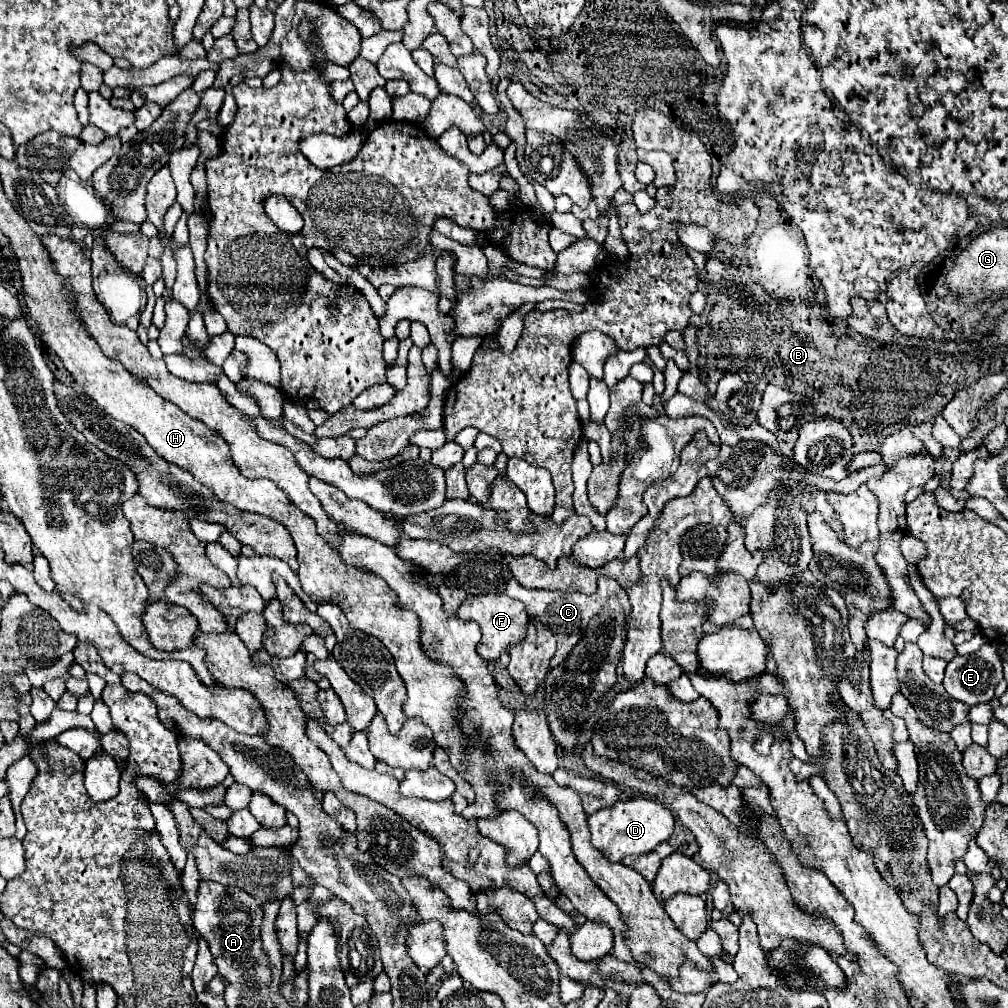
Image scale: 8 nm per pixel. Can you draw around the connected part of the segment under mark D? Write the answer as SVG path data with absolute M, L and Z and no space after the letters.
M631 798L617 802L615 806L597 810L589 816L591 844L611 862L621 862L625 856L641 856L651 852L657 844L665 842L673 834L675 818L671 810L649 798Z

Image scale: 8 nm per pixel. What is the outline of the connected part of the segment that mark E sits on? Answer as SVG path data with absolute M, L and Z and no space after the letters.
M987 642L977 652L955 656L945 670L943 686L955 698L969 706L989 702L995 686L1003 680L1003 666L997 648Z

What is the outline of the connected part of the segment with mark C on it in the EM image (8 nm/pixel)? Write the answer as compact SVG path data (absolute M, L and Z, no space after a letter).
M603 576L599 578L597 592L591 594L591 596L587 596L583 592L575 592L575 590L573 592L565 592L565 590L535 590L535 588L525 588L515 578L507 582L505 594L509 594L511 598L521 600L527 606L527 614L537 614L541 618L543 626L549 628L551 632L555 632L555 636L557 636L557 652L551 658L551 668L559 666L571 654L573 646L581 640L583 630L589 624L591 616L595 616L599 612L599 608L603 606L610 596L616 596L620 600L620 604L623 604L623 612L627 616L630 616L631 613L631 605L629 600L627 600L627 592L621 588L617 580Z

